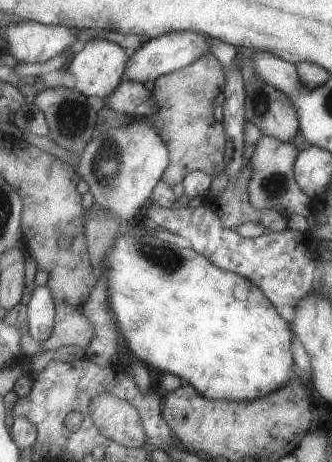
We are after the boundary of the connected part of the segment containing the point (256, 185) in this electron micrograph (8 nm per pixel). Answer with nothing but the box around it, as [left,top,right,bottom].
[246,136,313,218]

